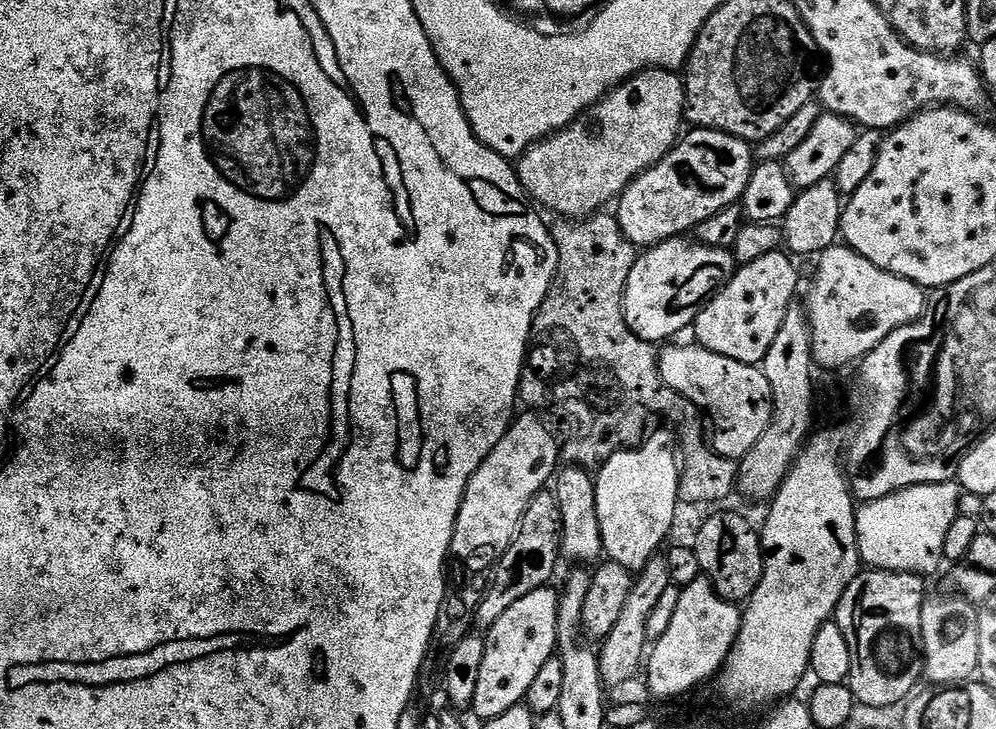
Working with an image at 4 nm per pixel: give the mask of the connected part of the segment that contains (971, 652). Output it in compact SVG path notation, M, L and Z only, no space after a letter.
M949 594L950 596L936 596L925 599L924 609L922 610L922 642L924 643L924 676L932 679L936 686L960 686L965 682L971 681L977 675L978 666L978 608L975 603L968 600L967 597L959 594Z

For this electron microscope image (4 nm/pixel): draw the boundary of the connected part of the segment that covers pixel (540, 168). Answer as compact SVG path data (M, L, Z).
M647 68L631 76L576 117L573 124L527 148L514 164L524 191L537 205L545 204L557 212L557 217L595 216L620 197L630 181L666 158L686 124L685 99L684 81L675 71Z

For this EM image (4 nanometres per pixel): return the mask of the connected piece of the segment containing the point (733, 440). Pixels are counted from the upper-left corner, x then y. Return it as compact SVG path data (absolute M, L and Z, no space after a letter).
M695 342L675 344L659 349L660 381L670 391L677 392L690 403L695 404L697 409L707 417L711 431L712 428L716 431L713 436L711 433L710 447L719 456L725 456L727 460L739 461L756 445L758 438L766 434L772 421L772 395L770 394L770 382L766 382L766 374L755 364L734 362L734 358L722 358L722 354L714 354L714 350L706 350L701 344Z

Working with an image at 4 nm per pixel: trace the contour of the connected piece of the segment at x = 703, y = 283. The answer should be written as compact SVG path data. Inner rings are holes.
M692 238L662 240L637 255L624 291L624 321L638 338L671 341L676 338L671 336L695 325L696 315L737 271L736 257L727 248L706 246Z

